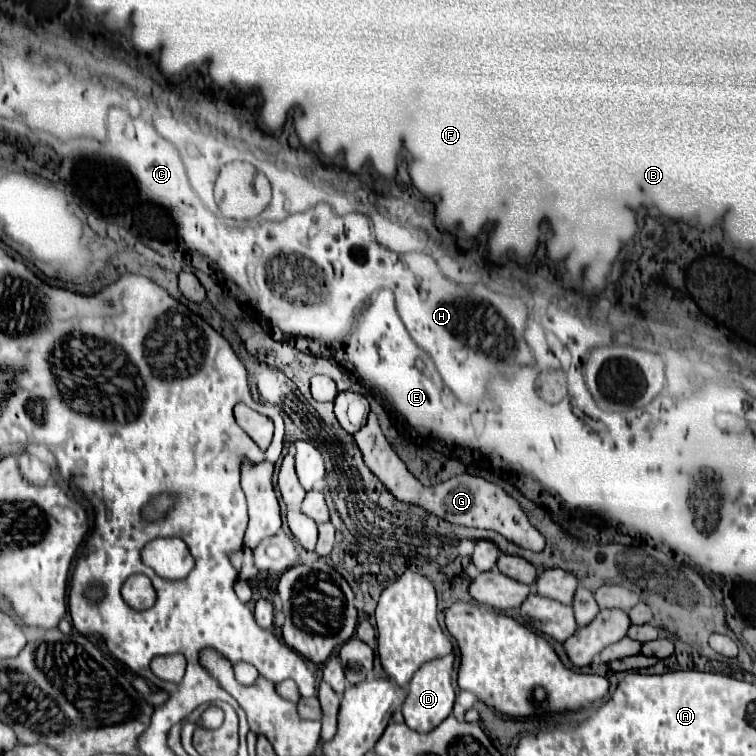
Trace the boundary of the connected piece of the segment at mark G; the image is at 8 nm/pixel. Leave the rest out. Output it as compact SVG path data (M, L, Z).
M374 412L368 414L368 422L354 434L354 438L356 438L358 448L364 454L366 466L386 484L386 488L390 488L390 492L398 500L422 506L424 510L428 510L428 512L432 512L432 514L436 514L442 520L448 520L452 524L462 524L462 526L474 526L474 528L486 528L486 530L500 532L510 542L514 542L522 548L528 548L532 552L542 552L544 550L546 538L530 522L530 518L522 510L520 502L514 500L498 484L488 482L480 476L458 474L458 476L452 476L446 482L440 482L440 484L434 484L434 486L424 486L414 474L410 474L406 464L392 450L390 442L384 438L384 434L380 430L380 424L378 424L378 418L376 418Z

